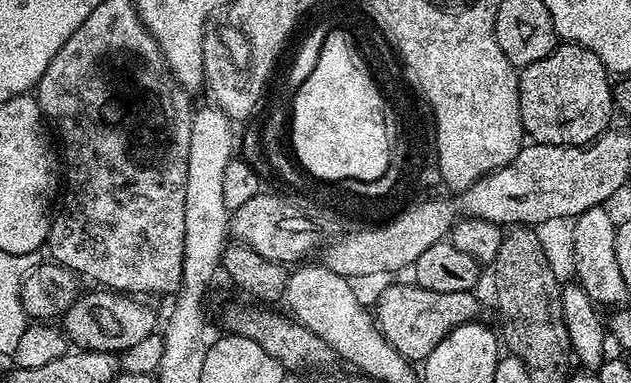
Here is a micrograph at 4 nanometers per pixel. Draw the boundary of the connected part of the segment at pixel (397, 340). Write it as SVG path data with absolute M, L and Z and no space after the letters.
M390 284L378 296L376 323L382 330L382 337L406 359L407 362L424 362L436 346L456 326L477 321L478 300L474 292L444 293L424 290L420 285Z

